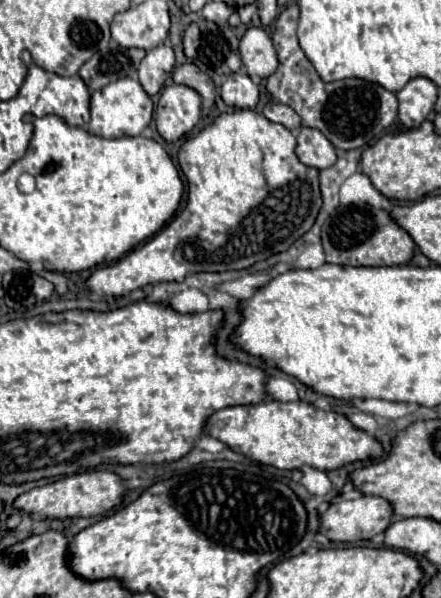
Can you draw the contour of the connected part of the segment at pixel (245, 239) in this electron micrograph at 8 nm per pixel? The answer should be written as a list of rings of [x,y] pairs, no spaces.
[[[236,109],[234,113],[218,115],[210,125],[186,139],[178,149],[178,165],[188,181],[188,201],[182,213],[178,213],[140,249],[136,247],[130,251],[128,257],[94,271],[94,275],[88,279],[88,287],[98,295],[106,293],[110,297],[124,297],[148,283],[184,281],[188,273],[198,271],[244,269],[274,253],[286,251],[314,225],[322,205],[318,171],[314,167],[302,165],[294,153],[294,147],[296,137],[286,127],[264,119],[264,115],[252,109]]]

